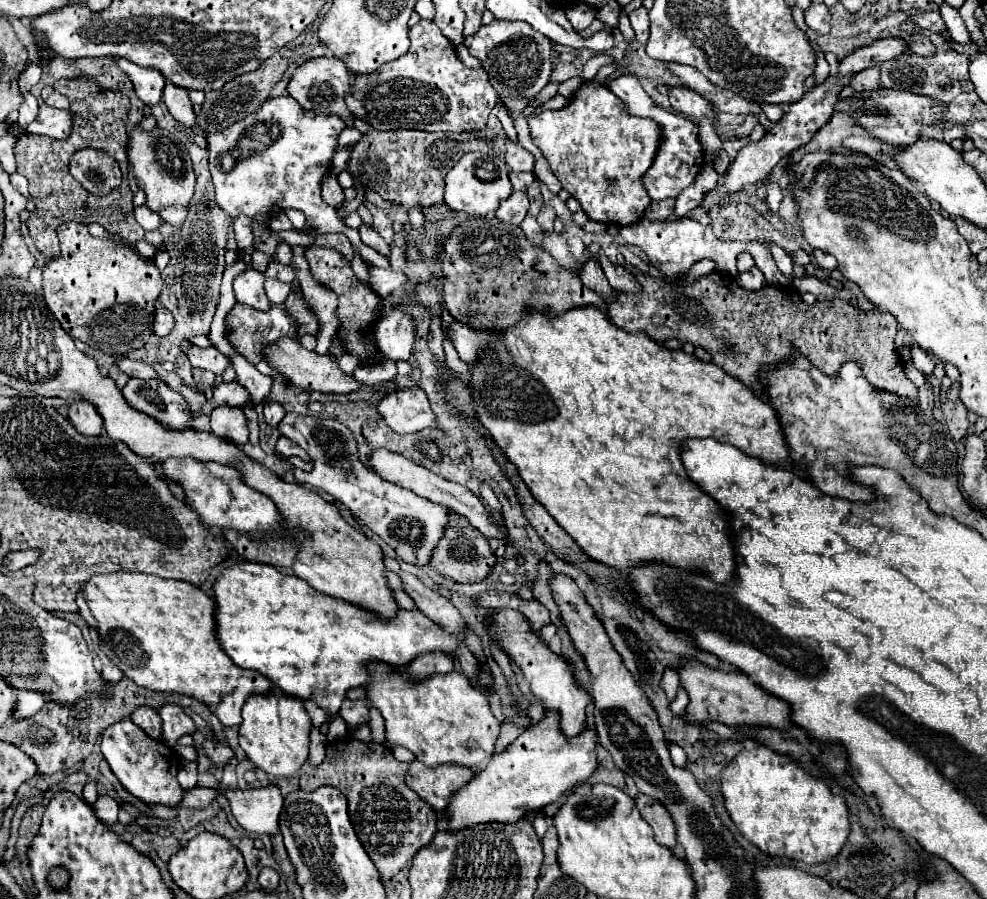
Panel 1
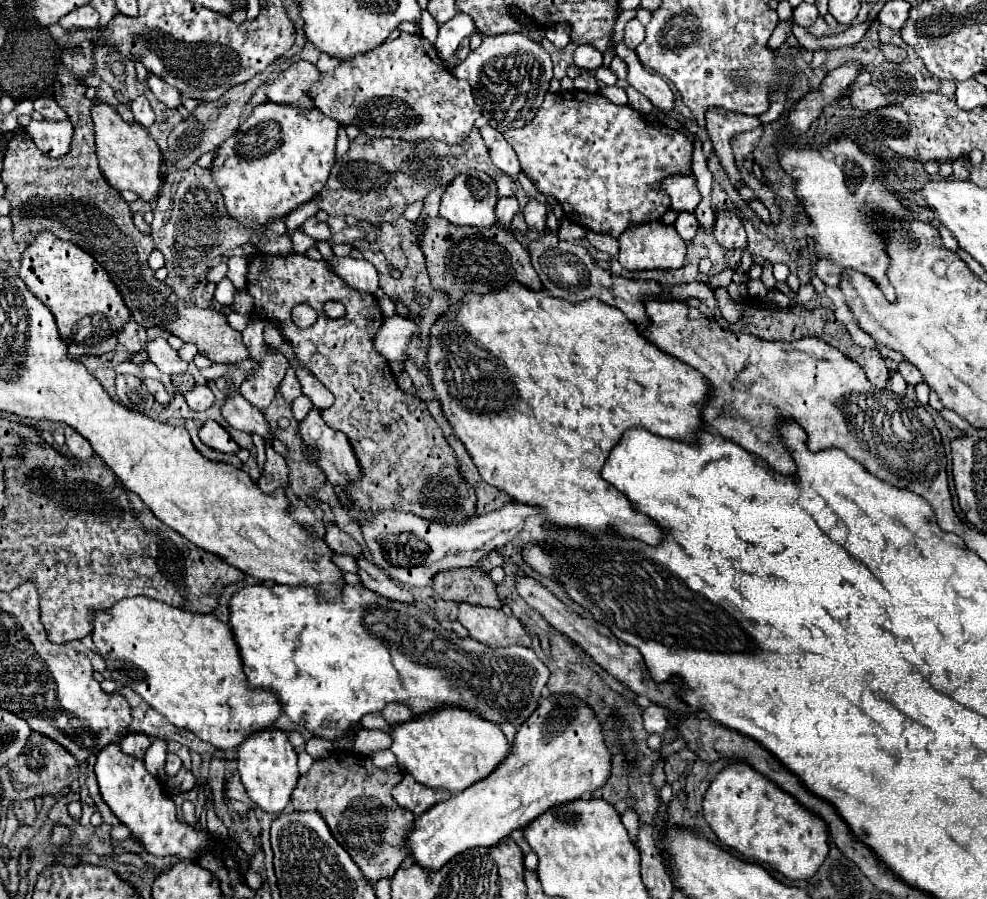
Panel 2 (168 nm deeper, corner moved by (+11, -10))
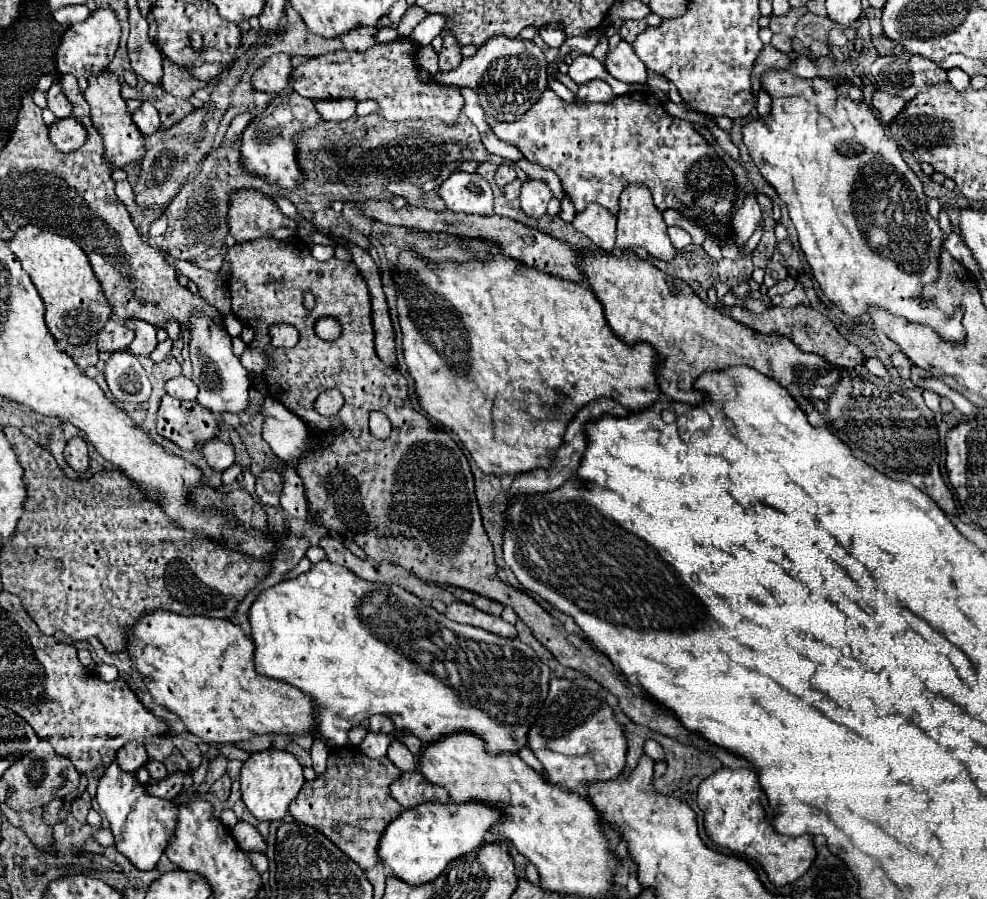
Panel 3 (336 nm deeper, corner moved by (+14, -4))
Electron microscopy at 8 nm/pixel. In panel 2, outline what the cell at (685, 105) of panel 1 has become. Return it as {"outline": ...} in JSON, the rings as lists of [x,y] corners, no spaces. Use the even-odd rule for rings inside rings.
{"outline":[[[623,40],[615,44],[615,54],[617,54],[619,58],[623,58],[623,60],[627,62],[627,66],[629,66],[627,82],[629,82],[633,88],[637,88],[643,96],[647,96],[647,98],[653,102],[655,108],[659,108],[661,112],[671,112],[673,106],[675,106],[675,96],[673,96],[669,84],[667,84],[659,74],[647,72],[647,70],[641,66],[637,54],[635,54],[633,50],[629,50]]]}

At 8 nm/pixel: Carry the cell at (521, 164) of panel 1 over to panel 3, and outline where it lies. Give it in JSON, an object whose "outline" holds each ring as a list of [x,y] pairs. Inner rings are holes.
{"outline":[[[462,86],[462,96],[464,96],[464,114],[478,126],[478,130],[484,134],[488,130],[488,124],[484,120],[484,110],[480,108],[480,102],[478,102],[478,94],[472,90],[472,88],[466,88]]]}

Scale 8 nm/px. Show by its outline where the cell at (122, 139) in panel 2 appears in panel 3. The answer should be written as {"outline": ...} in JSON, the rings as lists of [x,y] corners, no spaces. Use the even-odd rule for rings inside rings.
{"outline":[[[104,68],[102,74],[98,74],[98,76],[90,76],[88,78],[88,88],[84,92],[84,98],[90,104],[92,126],[98,130],[98,134],[104,140],[106,158],[112,162],[112,168],[116,170],[116,168],[126,168],[130,164],[138,164],[138,160],[146,152],[144,150],[144,136],[134,126],[132,114],[128,112],[128,106],[126,106],[124,98],[120,96],[118,76],[114,72],[110,72],[108,68]]]}

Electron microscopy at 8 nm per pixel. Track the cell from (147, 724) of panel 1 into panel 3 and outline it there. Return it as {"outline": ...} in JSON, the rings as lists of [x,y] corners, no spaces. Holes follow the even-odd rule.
{"outline":[[[128,742],[122,750],[116,754],[116,764],[122,772],[136,772],[148,762],[148,754],[144,746],[138,746],[136,742]]]}

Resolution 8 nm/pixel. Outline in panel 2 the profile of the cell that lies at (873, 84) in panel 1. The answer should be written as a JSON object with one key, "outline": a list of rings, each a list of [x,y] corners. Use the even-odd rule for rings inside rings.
{"outline":[[[867,84],[867,86],[861,86],[861,88],[851,90],[851,92],[849,92],[849,100],[851,100],[851,106],[853,106],[853,108],[863,110],[863,112],[877,110],[877,108],[889,104],[889,102],[885,100],[885,96],[879,92],[879,88],[873,86],[873,84]]]}

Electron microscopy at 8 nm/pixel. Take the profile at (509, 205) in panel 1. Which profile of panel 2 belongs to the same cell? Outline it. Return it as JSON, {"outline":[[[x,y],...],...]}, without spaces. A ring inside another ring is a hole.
{"outline":[[[499,198],[497,200],[497,206],[495,206],[495,216],[497,216],[497,222],[501,226],[509,226],[513,216],[517,214],[519,206],[517,206],[517,198]]]}

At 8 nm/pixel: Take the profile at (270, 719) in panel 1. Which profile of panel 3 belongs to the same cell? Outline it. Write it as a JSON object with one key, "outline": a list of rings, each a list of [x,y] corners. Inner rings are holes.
{"outline":[[[266,750],[266,752],[252,754],[244,762],[240,784],[242,784],[242,802],[252,812],[252,816],[260,822],[274,822],[286,816],[290,802],[298,796],[304,784],[304,774],[300,762],[290,752]]]}

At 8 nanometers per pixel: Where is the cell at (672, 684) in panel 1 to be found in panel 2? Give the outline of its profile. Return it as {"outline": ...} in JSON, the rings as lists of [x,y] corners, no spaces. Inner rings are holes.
{"outline":[[[651,702],[645,710],[643,710],[643,726],[649,734],[653,732],[659,732],[663,734],[665,728],[667,728],[667,716],[665,716],[665,708]]]}

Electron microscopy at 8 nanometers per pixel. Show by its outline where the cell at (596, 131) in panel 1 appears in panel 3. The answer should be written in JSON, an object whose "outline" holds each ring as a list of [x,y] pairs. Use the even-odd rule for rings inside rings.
{"outline":[[[548,88],[548,90],[542,94],[542,98],[540,98],[520,120],[514,120],[514,122],[496,122],[492,130],[494,130],[494,134],[496,134],[500,140],[514,144],[514,146],[524,154],[526,160],[530,160],[530,162],[534,162],[534,164],[540,164],[540,166],[544,166],[544,168],[552,168],[552,170],[558,174],[564,192],[572,198],[572,202],[574,202],[574,206],[576,206],[578,212],[582,212],[582,210],[586,208],[588,202],[598,202],[598,204],[602,204],[604,208],[608,208],[612,214],[616,214],[616,212],[618,212],[618,198],[620,198],[620,192],[624,190],[624,186],[626,186],[626,184],[634,184],[634,182],[642,182],[642,184],[646,184],[646,186],[652,190],[654,204],[656,204],[656,208],[658,208],[660,212],[662,212],[662,210],[670,210],[670,208],[672,208],[672,210],[678,210],[680,214],[690,216],[694,222],[702,224],[702,226],[708,230],[708,234],[712,234],[712,236],[718,238],[718,240],[728,240],[728,236],[732,236],[732,232],[728,234],[726,222],[728,222],[728,216],[734,214],[734,210],[736,210],[734,204],[736,204],[738,194],[736,194],[734,174],[732,174],[730,168],[724,164],[724,160],[716,154],[716,150],[704,140],[704,136],[698,134],[698,130],[694,128],[692,122],[682,120],[682,118],[676,118],[676,116],[670,116],[670,114],[664,110],[664,104],[660,104],[660,100],[658,100],[656,96],[652,96],[652,94],[628,92],[628,94],[618,96],[618,98],[610,100],[610,102],[604,102],[604,104],[586,104],[586,102],[568,104],[568,102],[562,102],[562,98],[558,98],[558,96]]]}

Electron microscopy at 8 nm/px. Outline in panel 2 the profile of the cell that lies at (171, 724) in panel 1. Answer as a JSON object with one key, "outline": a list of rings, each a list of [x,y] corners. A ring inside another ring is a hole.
{"outline":[[[153,738],[151,746],[145,754],[145,766],[157,778],[161,778],[165,774],[165,756],[167,756],[167,742],[161,738]]]}

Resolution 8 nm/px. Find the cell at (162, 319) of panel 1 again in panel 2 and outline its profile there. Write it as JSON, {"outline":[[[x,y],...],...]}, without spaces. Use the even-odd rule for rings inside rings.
{"outline":[[[129,322],[125,324],[125,328],[119,334],[119,344],[123,344],[129,352],[141,352],[147,344],[147,330],[137,324],[137,322]]]}

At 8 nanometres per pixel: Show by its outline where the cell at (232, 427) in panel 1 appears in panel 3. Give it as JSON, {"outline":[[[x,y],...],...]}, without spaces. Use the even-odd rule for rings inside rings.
{"outline":[[[226,440],[206,442],[206,446],[202,446],[202,456],[206,458],[208,466],[218,472],[224,472],[234,464],[234,448]]]}

